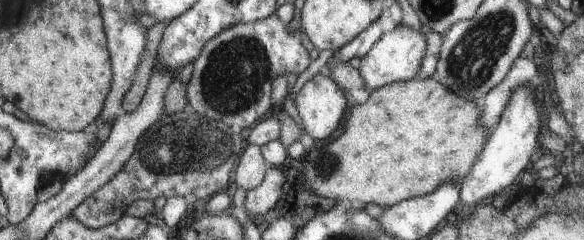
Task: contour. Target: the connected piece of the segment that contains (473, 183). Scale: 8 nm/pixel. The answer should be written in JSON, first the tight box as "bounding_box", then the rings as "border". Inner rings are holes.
{"bounding_box":[459,85,540,210],"border":[[[528,85],[519,86],[510,95],[508,104],[502,111],[498,124],[490,130],[488,143],[478,155],[468,175],[459,184],[459,200],[464,206],[474,210],[476,203],[492,194],[500,194],[506,186],[510,186],[516,176],[526,168],[532,158],[532,152],[538,148],[538,132],[540,132],[540,110],[534,110],[534,88]]]}

